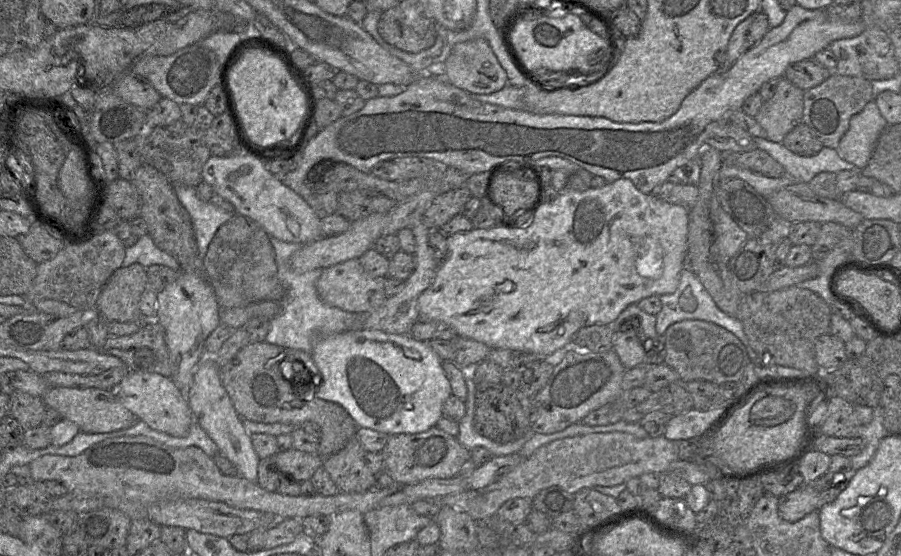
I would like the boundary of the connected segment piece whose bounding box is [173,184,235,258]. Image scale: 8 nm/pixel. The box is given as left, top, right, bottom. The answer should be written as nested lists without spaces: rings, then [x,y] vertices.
[[[173,184],[173,186],[177,198],[191,217],[198,255],[204,258],[218,229],[235,213],[202,201],[195,187],[182,184]]]

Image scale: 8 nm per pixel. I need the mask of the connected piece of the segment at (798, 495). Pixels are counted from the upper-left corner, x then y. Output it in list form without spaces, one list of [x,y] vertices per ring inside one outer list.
[[[804,485],[782,496],[778,502],[779,517],[787,522],[796,522],[817,510],[818,494],[810,485]]]

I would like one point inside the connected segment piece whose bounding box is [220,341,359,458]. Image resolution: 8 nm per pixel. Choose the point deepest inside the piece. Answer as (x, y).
(259, 393)

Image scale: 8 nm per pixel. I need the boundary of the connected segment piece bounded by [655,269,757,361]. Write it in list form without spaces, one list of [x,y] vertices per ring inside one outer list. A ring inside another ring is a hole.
[[[683,269],[680,274],[680,280],[677,289],[672,294],[660,296],[662,304],[661,311],[656,315],[656,333],[664,335],[666,329],[677,322],[683,320],[703,320],[714,323],[733,333],[745,346],[747,354],[751,361],[757,358],[756,352],[750,347],[748,337],[746,336],[743,325],[735,316],[730,316],[723,312],[714,302],[712,297],[706,291],[700,280],[688,269]]]

